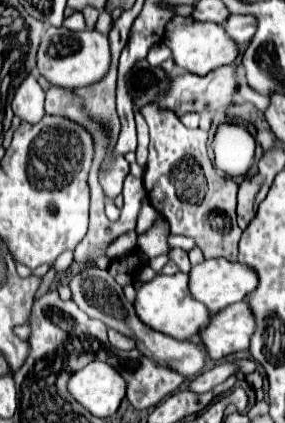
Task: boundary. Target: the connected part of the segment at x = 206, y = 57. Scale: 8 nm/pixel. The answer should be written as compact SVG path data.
M173 17L171 23L167 23L165 45L171 49L175 65L179 69L195 73L195 75L207 75L215 67L233 63L237 59L237 55L239 55L237 45L227 37L225 29L221 25L195 21L191 17Z

